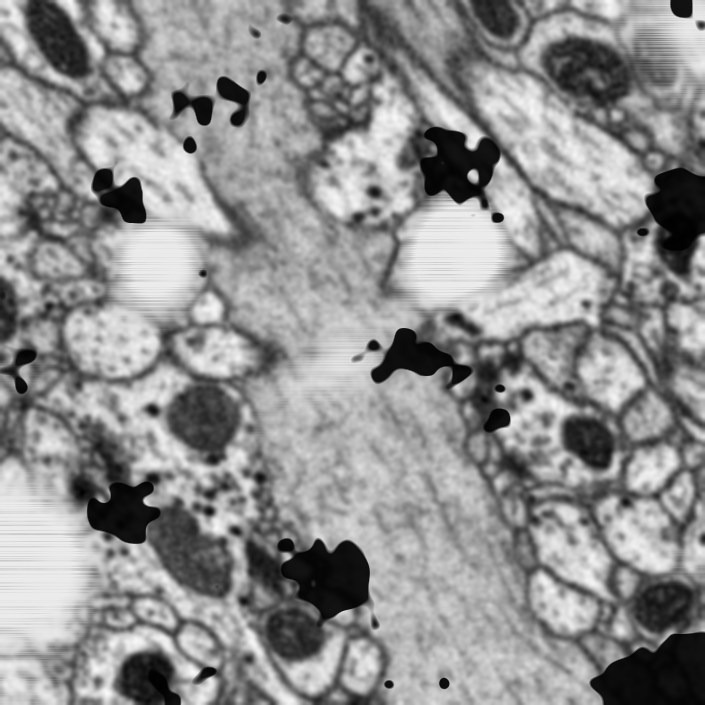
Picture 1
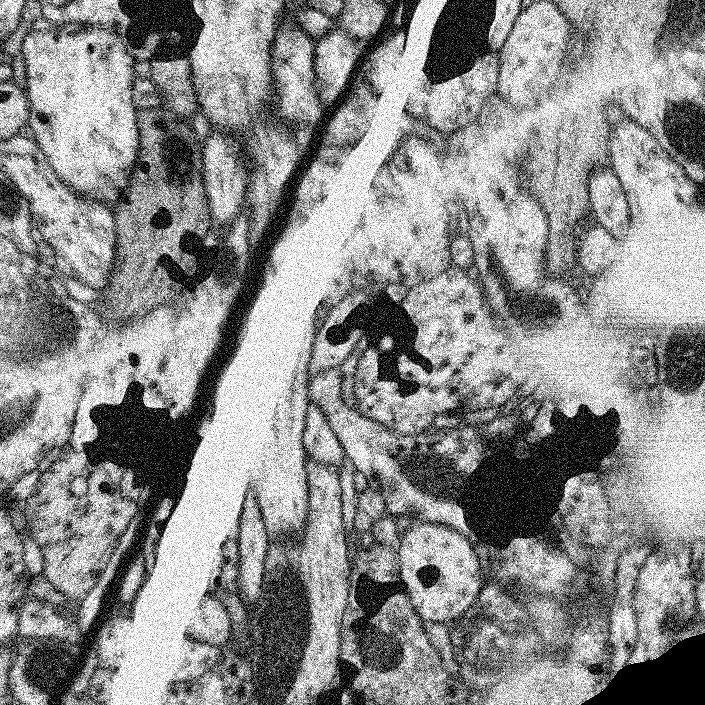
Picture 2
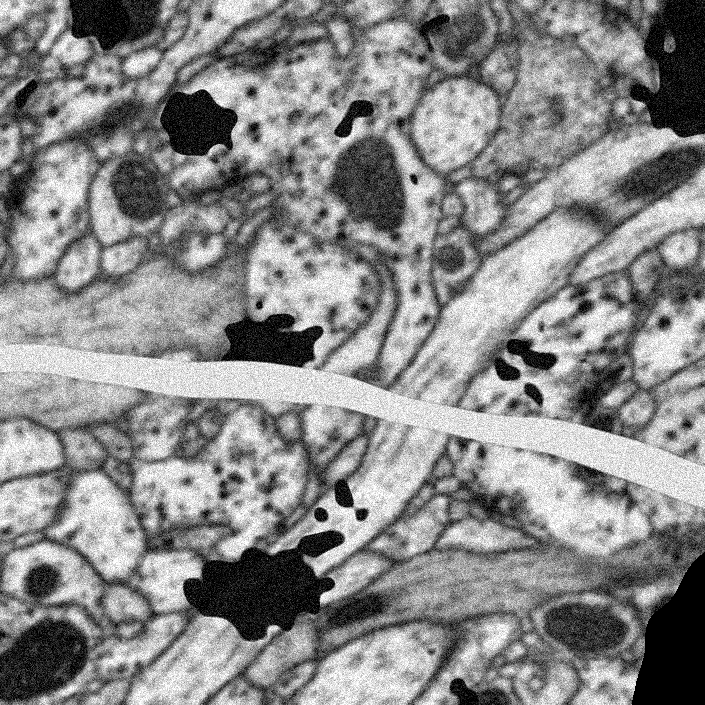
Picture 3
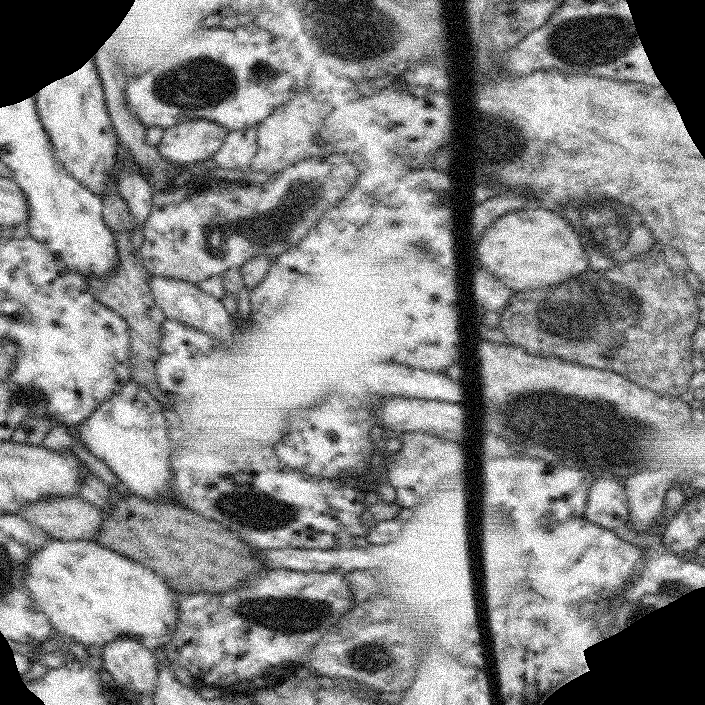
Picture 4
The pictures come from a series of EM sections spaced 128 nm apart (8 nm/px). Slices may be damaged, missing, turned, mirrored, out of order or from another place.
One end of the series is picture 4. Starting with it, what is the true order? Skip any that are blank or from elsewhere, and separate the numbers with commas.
4, 2, 3, 1

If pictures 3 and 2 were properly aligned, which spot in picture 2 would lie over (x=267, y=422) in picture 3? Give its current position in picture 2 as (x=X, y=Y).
(x=414, y=280)

